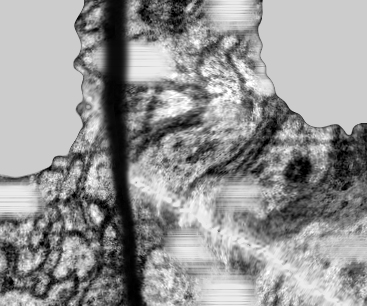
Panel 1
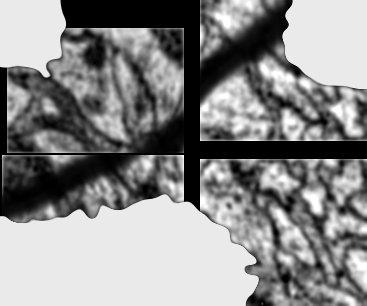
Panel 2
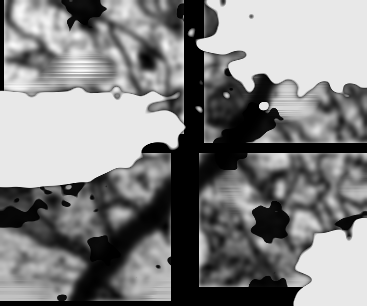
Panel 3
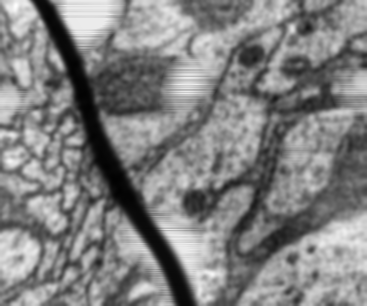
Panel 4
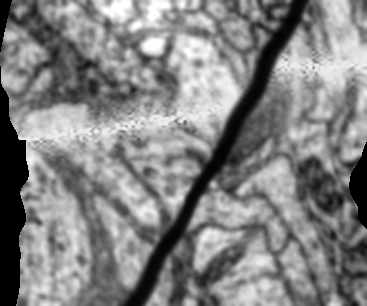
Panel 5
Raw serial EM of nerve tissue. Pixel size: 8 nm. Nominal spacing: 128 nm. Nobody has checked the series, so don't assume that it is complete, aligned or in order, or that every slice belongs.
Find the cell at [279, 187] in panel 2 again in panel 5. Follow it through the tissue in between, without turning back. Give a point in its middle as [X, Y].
[152, 9]

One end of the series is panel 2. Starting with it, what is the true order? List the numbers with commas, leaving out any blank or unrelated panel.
2, 4, 3, 1, 5

